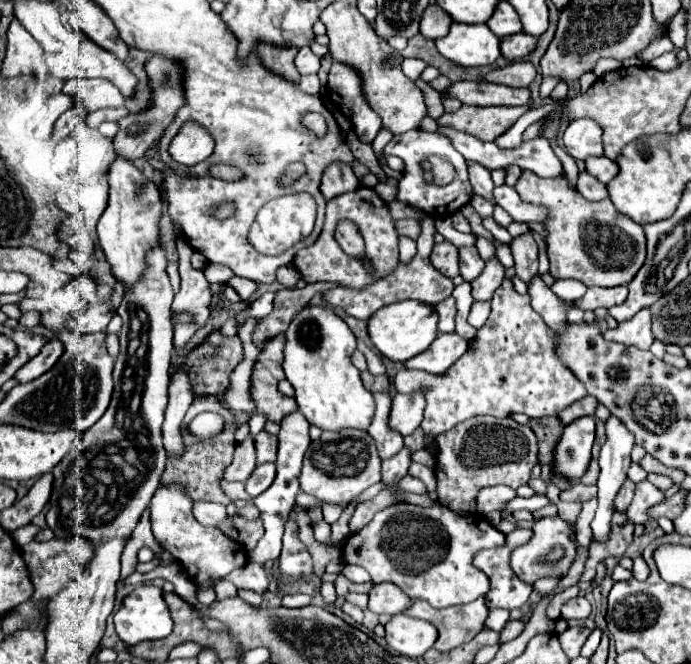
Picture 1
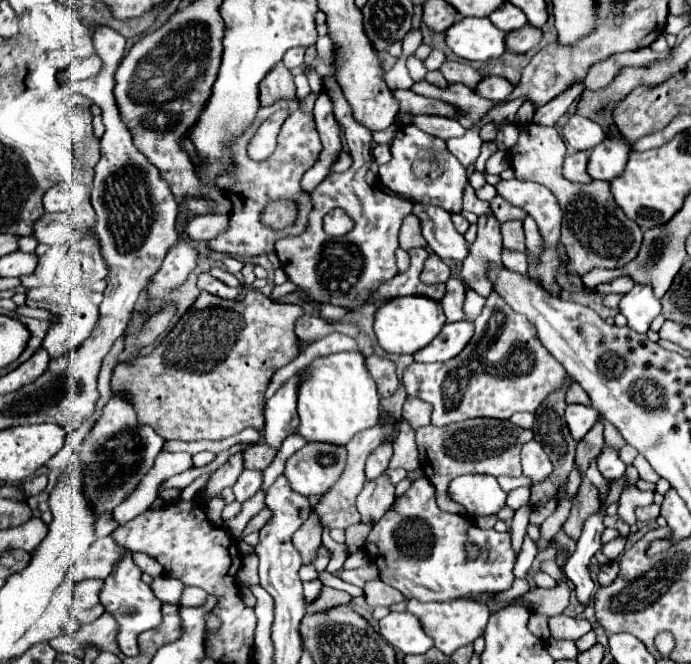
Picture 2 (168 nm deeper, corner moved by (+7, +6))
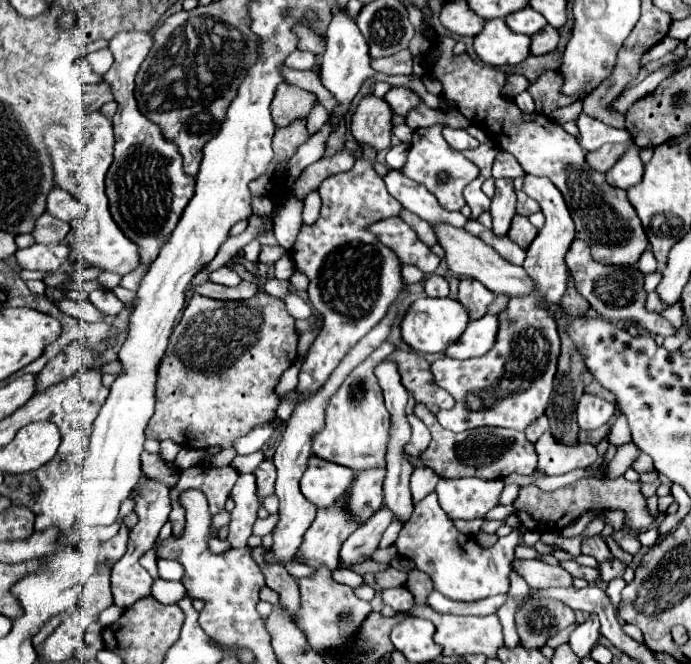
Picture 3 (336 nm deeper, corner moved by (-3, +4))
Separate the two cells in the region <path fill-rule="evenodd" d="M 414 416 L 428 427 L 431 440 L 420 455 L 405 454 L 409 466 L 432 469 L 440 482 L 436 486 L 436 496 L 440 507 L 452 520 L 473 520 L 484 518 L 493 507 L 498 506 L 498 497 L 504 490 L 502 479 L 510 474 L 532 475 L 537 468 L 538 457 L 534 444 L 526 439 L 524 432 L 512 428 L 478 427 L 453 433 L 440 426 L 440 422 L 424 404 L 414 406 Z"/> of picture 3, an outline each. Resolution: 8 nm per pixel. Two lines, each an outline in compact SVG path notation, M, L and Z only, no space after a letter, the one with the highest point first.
M416 404L413 412L415 417L424 422L431 434L430 444L420 455L405 454L405 459L409 461L409 466L413 470L432 469L438 477L446 480L469 477L502 480L510 474L532 475L537 468L538 457L534 444L526 439L524 432L515 431L512 428L478 427L453 433L440 426L436 416L430 413L424 404Z
M477 477L454 480L441 479L436 486L440 507L452 520L484 518L493 507L498 506L498 497L505 484L500 479Z

